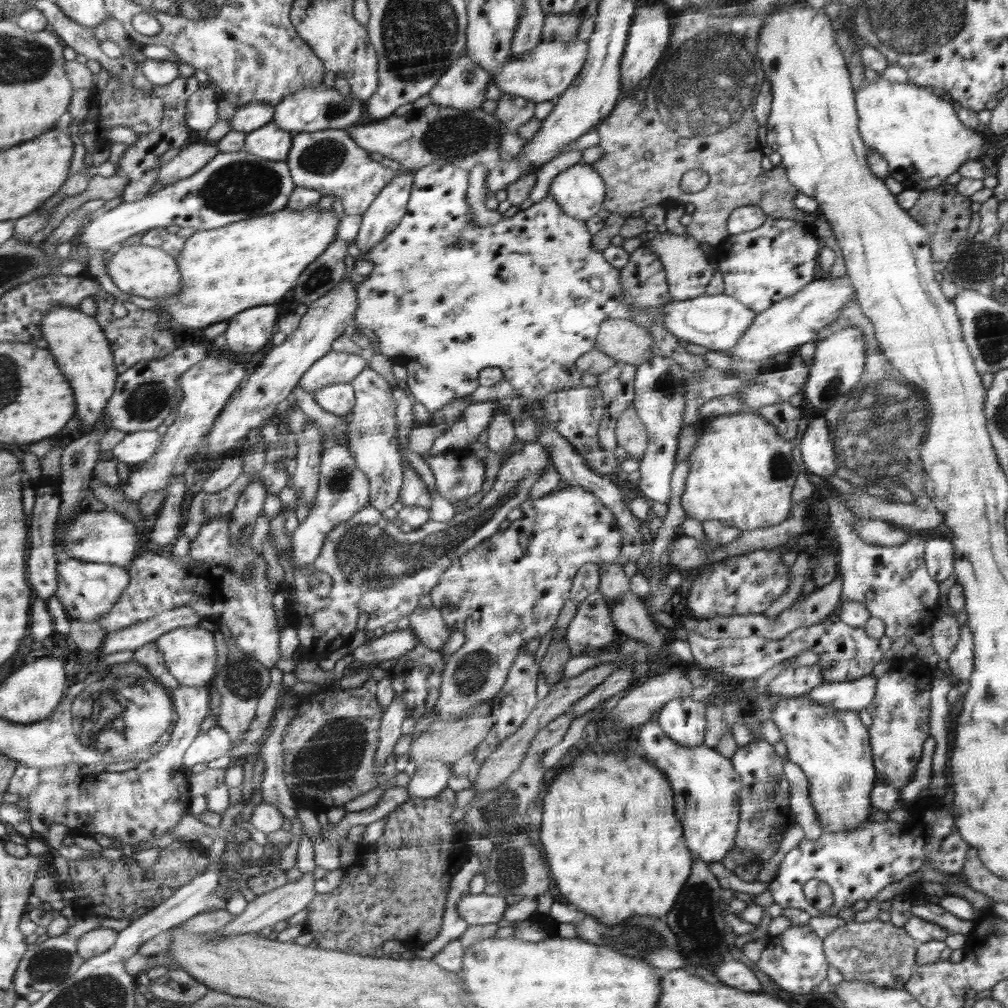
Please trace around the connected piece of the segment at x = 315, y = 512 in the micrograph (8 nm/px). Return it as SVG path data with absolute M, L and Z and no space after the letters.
M344 446L326 448L321 455L319 467L318 490L308 517L299 525L292 537L292 562L296 568L304 568L316 560L326 537L338 524L349 520L366 503L369 502L370 480L364 476L353 462L352 456Z

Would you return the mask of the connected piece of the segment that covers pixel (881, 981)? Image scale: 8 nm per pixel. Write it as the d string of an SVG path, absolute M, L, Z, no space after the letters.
M875 918L870 922L843 924L823 939L829 966L842 972L843 980L862 980L882 988L902 990L916 965L918 944L903 927Z

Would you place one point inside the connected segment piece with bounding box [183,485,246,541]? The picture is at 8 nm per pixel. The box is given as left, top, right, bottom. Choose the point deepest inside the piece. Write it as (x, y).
(206, 506)

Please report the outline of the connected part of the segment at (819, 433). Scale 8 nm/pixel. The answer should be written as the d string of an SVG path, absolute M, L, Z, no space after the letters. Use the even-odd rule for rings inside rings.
M824 417L812 420L800 440L802 467L824 478L836 470L829 425Z

